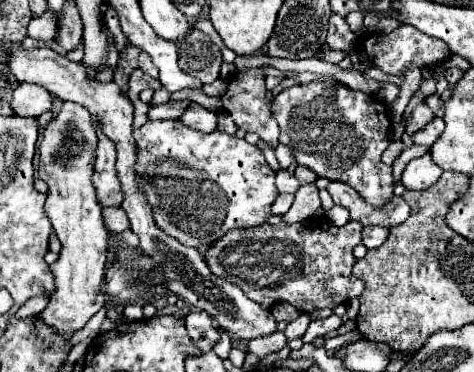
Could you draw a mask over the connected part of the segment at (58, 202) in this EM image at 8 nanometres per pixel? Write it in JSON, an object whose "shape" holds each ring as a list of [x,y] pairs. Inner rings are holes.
{"shape":[[[64,102],[58,116],[44,128],[38,146],[40,164],[38,174],[48,184],[50,194],[44,210],[62,242],[60,258],[50,266],[54,276],[54,294],[40,318],[56,332],[78,332],[104,306],[104,262],[108,234],[102,224],[100,206],[92,186],[92,172],[96,160],[96,130],[90,114],[80,104]]]}

